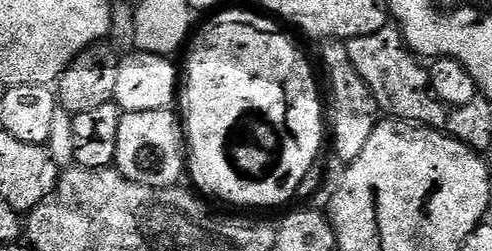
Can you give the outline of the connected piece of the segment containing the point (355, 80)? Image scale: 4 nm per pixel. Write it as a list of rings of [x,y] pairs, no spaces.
[[[329,42],[324,45],[325,48],[321,52],[321,60],[325,63],[325,72],[329,75],[329,96],[327,92],[327,128],[331,133],[331,140],[333,136],[333,148],[337,151],[337,156],[342,162],[348,162],[350,160],[354,160],[355,158],[359,158],[359,154],[363,154],[363,146],[367,146],[367,142],[371,138],[371,134],[377,129],[377,125],[379,123],[379,109],[377,107],[377,103],[375,102],[375,94],[371,94],[371,90],[367,90],[367,82],[363,82],[363,78],[359,78],[359,70],[355,70],[355,66],[351,66],[351,54],[347,54],[347,50],[345,49],[345,44],[341,42]]]

